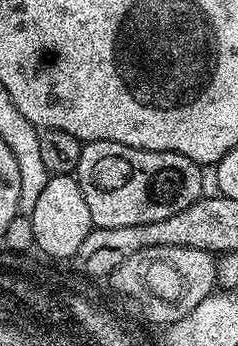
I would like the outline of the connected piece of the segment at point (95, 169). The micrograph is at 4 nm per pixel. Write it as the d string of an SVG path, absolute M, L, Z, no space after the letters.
M90 140L82 143L79 154L79 166L75 173L77 185L87 198L87 210L91 210L91 222L94 228L119 228L121 226L147 226L151 222L163 222L171 214L179 214L191 206L191 202L200 200L202 165L183 158L183 154L174 152L152 152L123 146L123 142Z

